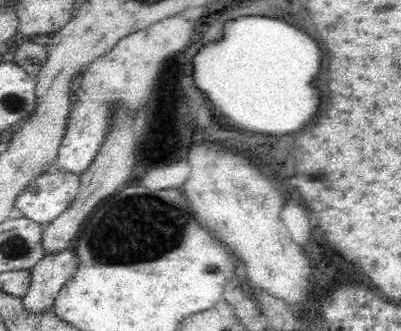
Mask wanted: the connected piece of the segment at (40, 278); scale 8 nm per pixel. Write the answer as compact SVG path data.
M69 249L40 259L30 270L30 283L24 297L21 297L25 311L32 315L50 312L76 267L77 257Z

